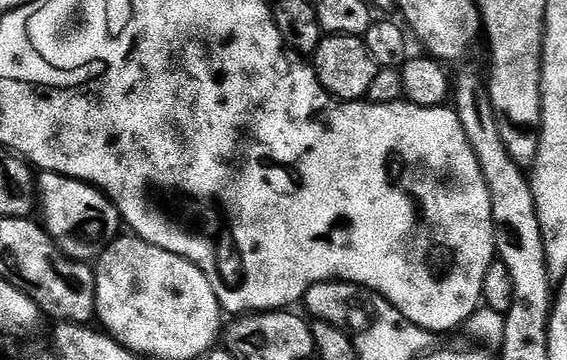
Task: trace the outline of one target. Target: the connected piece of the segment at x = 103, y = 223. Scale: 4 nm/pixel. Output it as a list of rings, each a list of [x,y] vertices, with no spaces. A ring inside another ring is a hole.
[[[44,172],[35,179],[34,190],[38,195],[38,210],[44,213],[42,225],[53,239],[68,238],[73,234],[84,242],[107,244],[121,233],[122,219],[116,205],[91,182]]]

